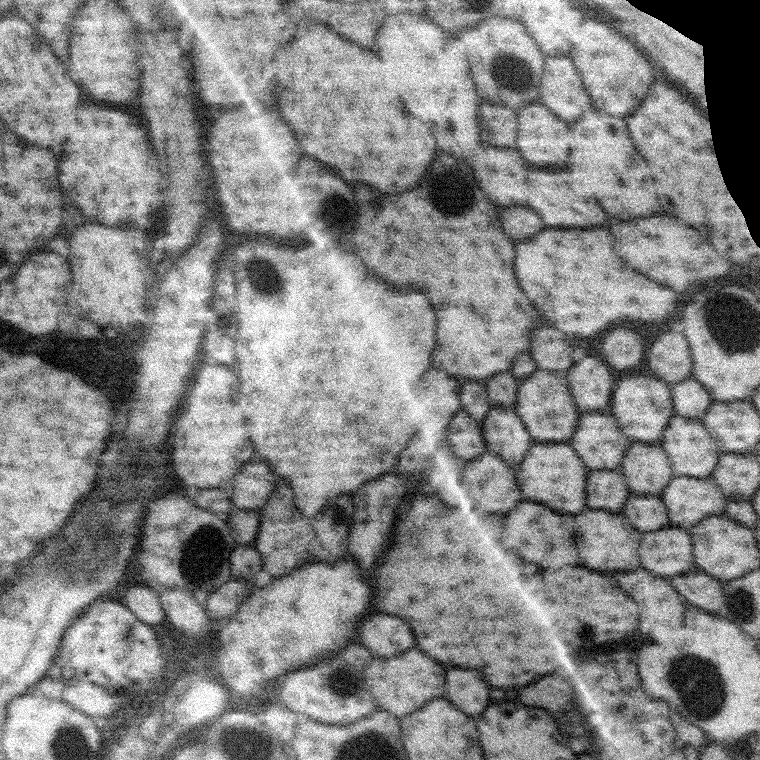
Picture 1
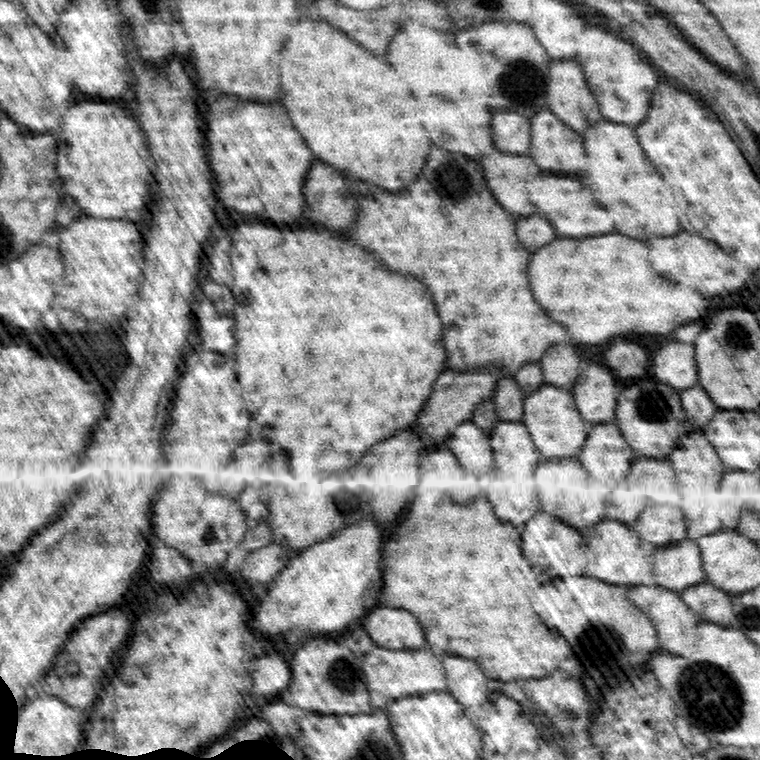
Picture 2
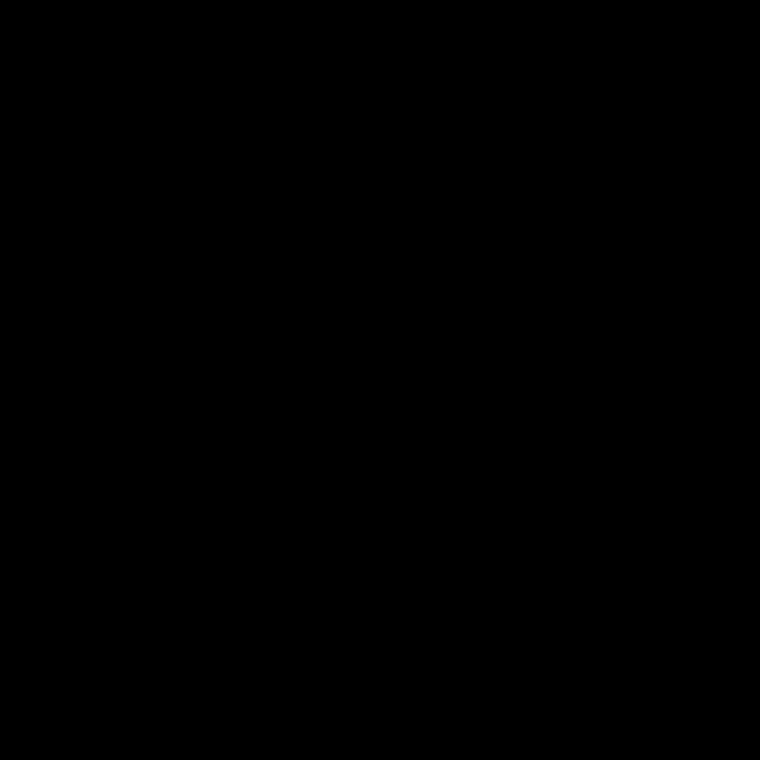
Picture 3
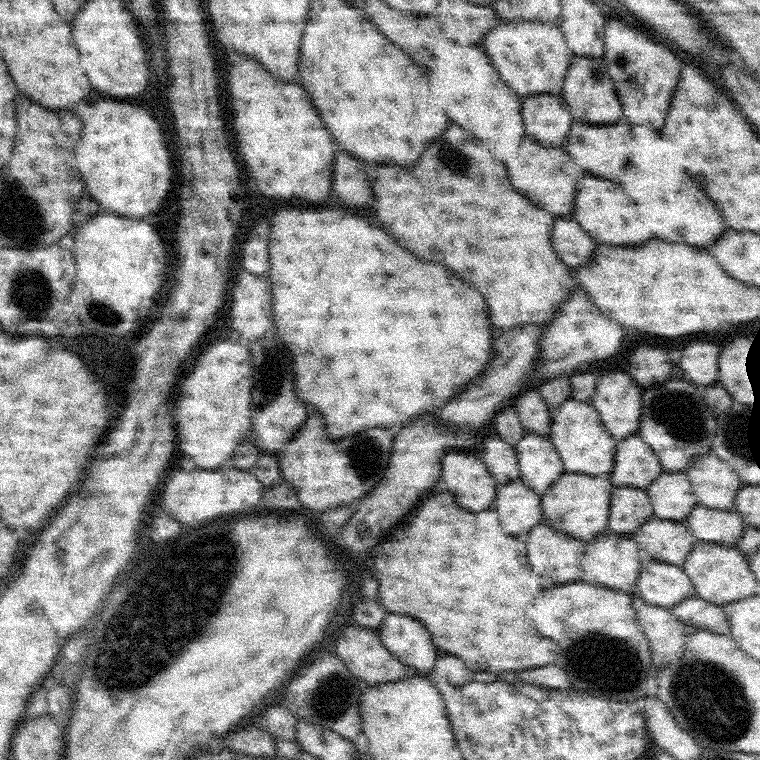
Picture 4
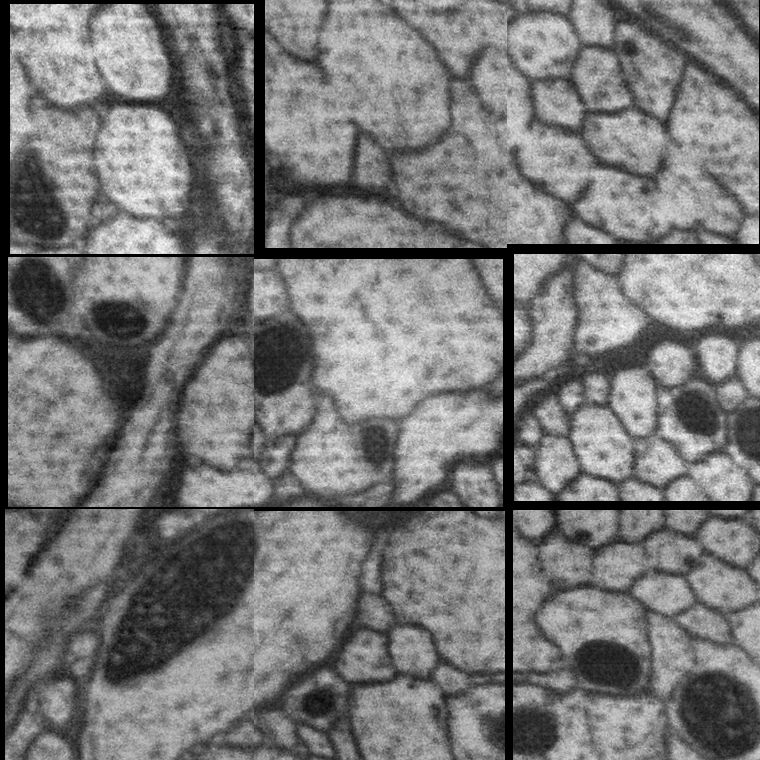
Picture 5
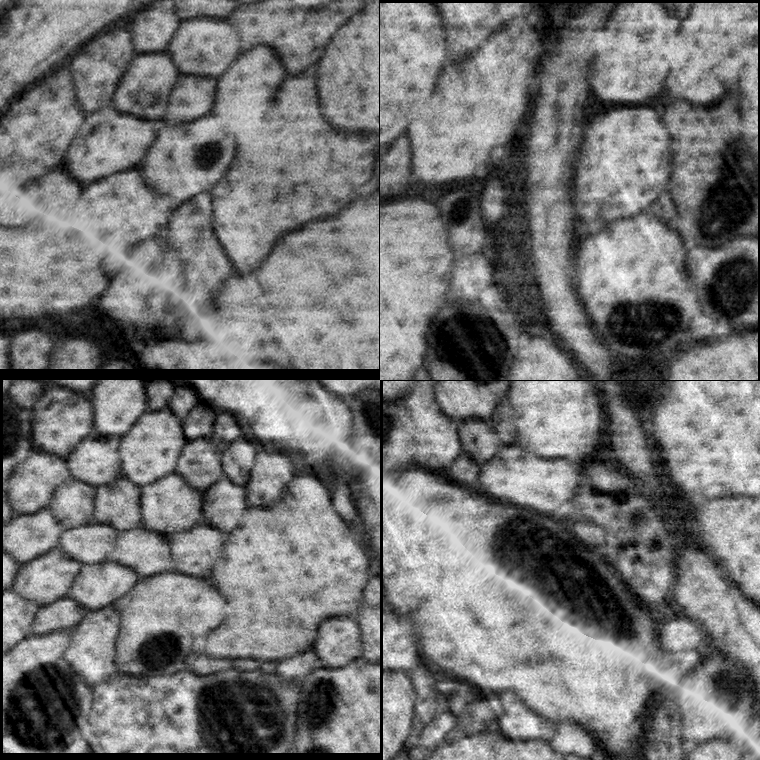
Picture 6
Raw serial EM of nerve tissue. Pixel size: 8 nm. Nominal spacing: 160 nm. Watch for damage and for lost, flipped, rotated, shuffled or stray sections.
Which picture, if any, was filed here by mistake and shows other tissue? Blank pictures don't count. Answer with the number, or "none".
none

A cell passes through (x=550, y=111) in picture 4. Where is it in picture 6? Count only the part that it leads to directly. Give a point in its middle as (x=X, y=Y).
(x=190, y=96)

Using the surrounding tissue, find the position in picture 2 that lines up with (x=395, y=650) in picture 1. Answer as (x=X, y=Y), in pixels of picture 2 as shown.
(x=396, y=643)

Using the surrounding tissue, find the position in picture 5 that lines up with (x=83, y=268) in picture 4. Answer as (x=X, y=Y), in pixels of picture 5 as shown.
(x=90, y=271)

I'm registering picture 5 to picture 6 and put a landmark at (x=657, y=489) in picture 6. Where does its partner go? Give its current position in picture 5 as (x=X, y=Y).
(x=117, y=488)

